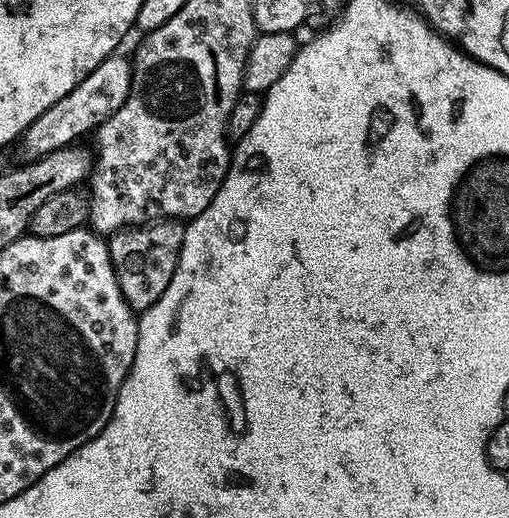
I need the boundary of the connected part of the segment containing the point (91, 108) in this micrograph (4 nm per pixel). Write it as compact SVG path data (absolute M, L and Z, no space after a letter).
M116 52L97 64L97 68L93 68L93 72L89 72L89 76L85 76L85 80L81 80L81 84L73 88L73 92L69 92L69 96L61 96L61 100L57 100L53 108L37 116L35 123L17 142L17 147L23 153L24 163L35 162L38 158L49 156L49 152L78 143L83 140L79 138L85 137L87 133L88 137L98 130L101 123L109 120L109 116L113 116L113 112L117 112L117 108L125 104L131 87L131 62L121 55L122 53Z

